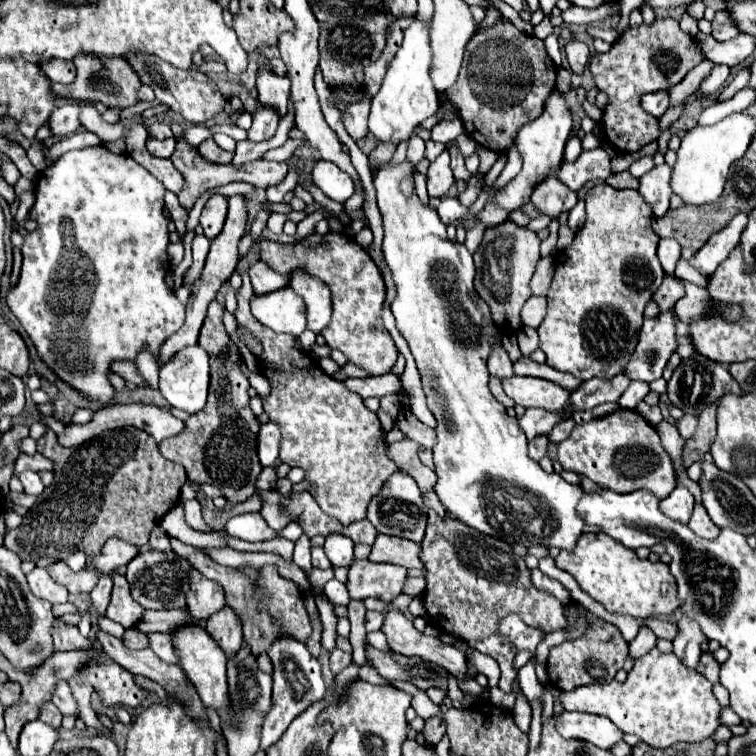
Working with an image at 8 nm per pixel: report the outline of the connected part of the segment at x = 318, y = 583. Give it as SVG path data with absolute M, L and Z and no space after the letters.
M312 567L312 569L306 573L306 575L311 583L312 588L323 591L325 583L334 578L334 571L332 567L327 570Z

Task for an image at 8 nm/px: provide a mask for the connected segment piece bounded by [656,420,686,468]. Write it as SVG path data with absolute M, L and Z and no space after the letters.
M662 420L658 426L656 426L656 432L658 436L662 438L662 446L664 450L670 454L672 462L674 462L674 468L680 468L678 464L678 456L682 456L682 448L684 448L684 438L680 436L680 432L674 428L674 424Z

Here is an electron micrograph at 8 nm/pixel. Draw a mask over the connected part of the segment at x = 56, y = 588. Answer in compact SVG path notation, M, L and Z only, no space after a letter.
M34 568L28 574L28 584L30 584L30 590L32 590L32 594L36 598L48 600L52 604L64 604L64 602L68 602L68 590L62 588L60 584L56 584L50 578L46 568Z

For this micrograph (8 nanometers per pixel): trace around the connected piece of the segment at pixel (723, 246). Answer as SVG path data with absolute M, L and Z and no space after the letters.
M744 212L734 216L720 232L716 232L698 250L698 254L690 260L690 264L696 266L698 270L704 270L706 274L712 274L718 268L718 264L724 262L728 258L728 254L736 248L736 244L740 242L740 234L744 232L746 224L748 224L748 216Z

